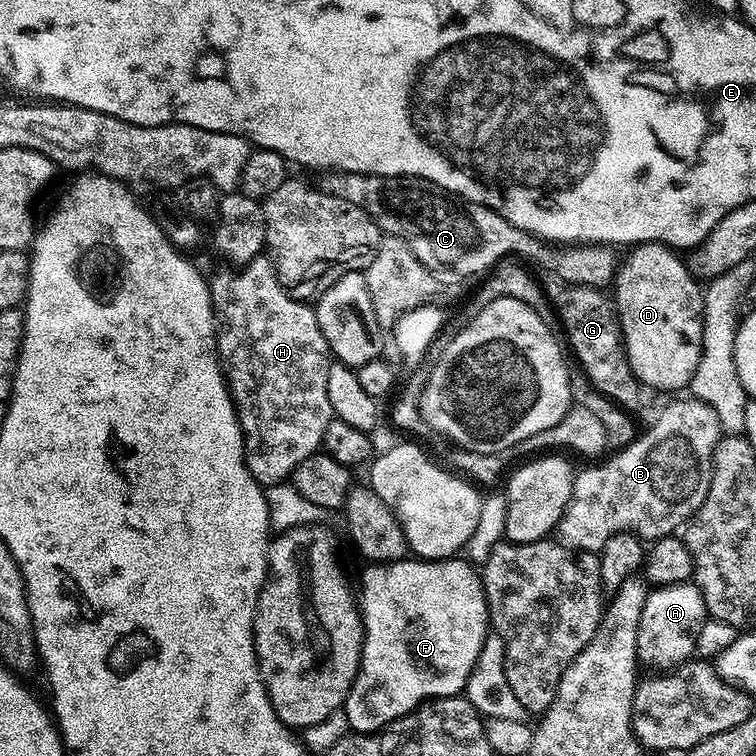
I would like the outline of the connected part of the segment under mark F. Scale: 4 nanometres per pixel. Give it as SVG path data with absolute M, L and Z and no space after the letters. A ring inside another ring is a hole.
M405 558L395 560L393 564L369 563L367 567L368 569L360 576L361 588L360 584L358 588L360 614L364 618L364 649L360 655L360 669L356 675L356 681L352 683L352 689L348 692L343 707L343 712L349 720L352 732L379 732L387 724L392 724L395 720L401 720L407 712L416 711L421 704L437 696L455 696L463 693L467 686L467 680L475 668L475 663L478 662L479 652L483 648L484 640L490 633L488 603L484 597L484 582L481 573L467 559L426 560L423 558Z

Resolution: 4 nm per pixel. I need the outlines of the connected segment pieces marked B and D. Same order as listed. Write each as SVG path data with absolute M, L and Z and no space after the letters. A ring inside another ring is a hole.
M692 396L687 399L666 405L660 417L649 426L648 432L641 431L631 444L609 455L603 462L593 463L596 464L593 468L584 468L581 472L579 469L575 473L572 500L558 525L561 541L577 550L599 553L611 536L623 532L631 532L641 541L651 542L673 535L687 525L709 493L714 469L713 452L722 435L718 416L711 405Z
M637 244L631 249L632 252L628 257L623 257L622 263L619 265L618 271L614 277L614 289L616 288L616 296L614 295L614 307L616 316L620 320L620 330L624 334L624 350L628 354L628 361L632 367L632 373L640 381L645 389L657 388L660 392L676 392L679 388L687 389L692 383L692 375L694 370L698 370L698 362L702 354L702 326L704 325L703 300L704 293L701 285L698 283L697 277L688 271L688 265L683 259L680 260L673 249L663 244Z

